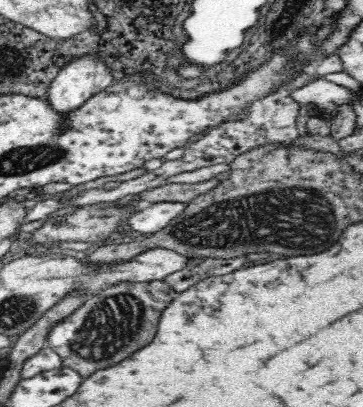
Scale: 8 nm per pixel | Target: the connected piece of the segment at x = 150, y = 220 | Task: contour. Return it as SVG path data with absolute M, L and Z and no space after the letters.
M165 201L130 214L125 221L126 229L153 234L164 229L185 208L186 203Z

